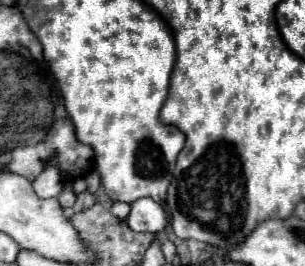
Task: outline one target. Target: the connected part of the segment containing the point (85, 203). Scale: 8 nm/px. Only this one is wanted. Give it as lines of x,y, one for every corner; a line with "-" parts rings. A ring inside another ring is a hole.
82,192
82,194
78,194
78,200
76,200
76,204
72,206
72,210
74,210
74,212
88,210
94,202
96,202
96,200
94,200
94,196
92,196
90,192

